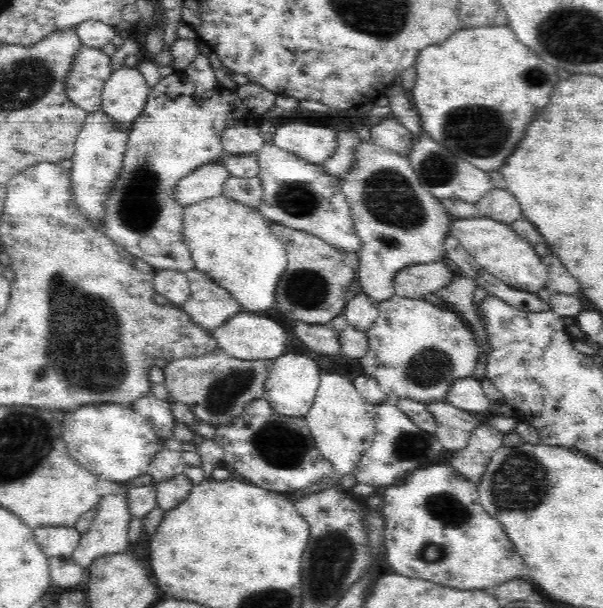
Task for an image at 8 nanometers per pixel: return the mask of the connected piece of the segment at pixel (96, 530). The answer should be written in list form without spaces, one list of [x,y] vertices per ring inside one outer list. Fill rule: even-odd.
[[[145,473],[141,477],[133,478],[124,484],[124,492],[114,492],[100,499],[97,504],[96,517],[90,526],[90,529],[81,536],[78,548],[74,550],[71,556],[72,560],[80,566],[87,567],[92,565],[98,558],[105,557],[110,554],[120,554],[125,552],[132,542],[129,540],[129,524],[133,520],[132,513],[128,509],[128,501],[126,501],[126,492],[132,490],[136,486],[146,486],[154,484],[153,478]]]

